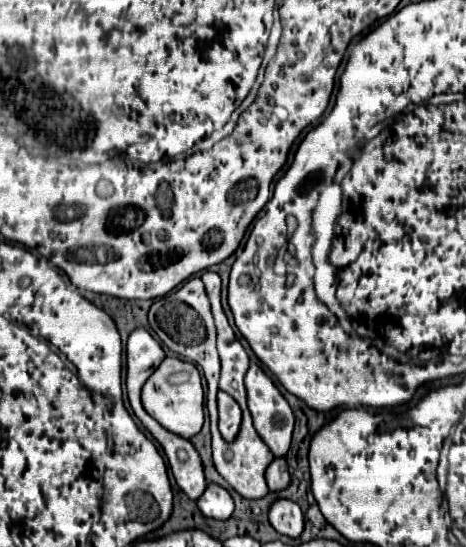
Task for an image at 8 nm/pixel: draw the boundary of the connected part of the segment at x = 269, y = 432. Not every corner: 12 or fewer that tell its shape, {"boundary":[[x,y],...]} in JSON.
{"boundary":[[253,363],[245,375],[253,427],[285,457],[293,411],[273,379]]}

